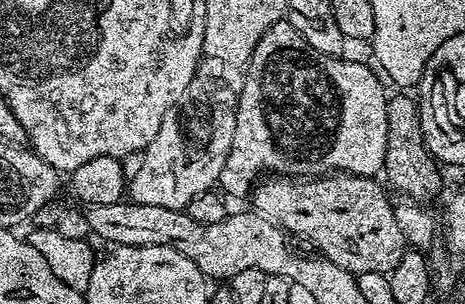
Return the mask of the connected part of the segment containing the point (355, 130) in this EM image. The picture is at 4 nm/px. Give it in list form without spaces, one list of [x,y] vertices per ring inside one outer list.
[[[287,21],[271,25],[271,29],[267,29],[267,33],[263,33],[263,37],[259,37],[259,45],[255,45],[255,53],[251,57],[249,68],[245,74],[245,84],[239,88],[238,95],[241,96],[237,99],[237,107],[235,106],[235,141],[231,145],[231,153],[227,153],[227,161],[221,170],[219,187],[226,196],[248,196],[251,191],[251,184],[258,178],[258,176],[256,177],[257,171],[269,171],[265,173],[348,173],[372,177],[382,174],[385,154],[387,153],[386,84],[383,82],[382,76],[372,66],[369,68],[365,63],[356,63],[353,59],[345,58],[336,55],[324,55],[315,49],[311,49],[311,45],[307,45],[305,38]]]

